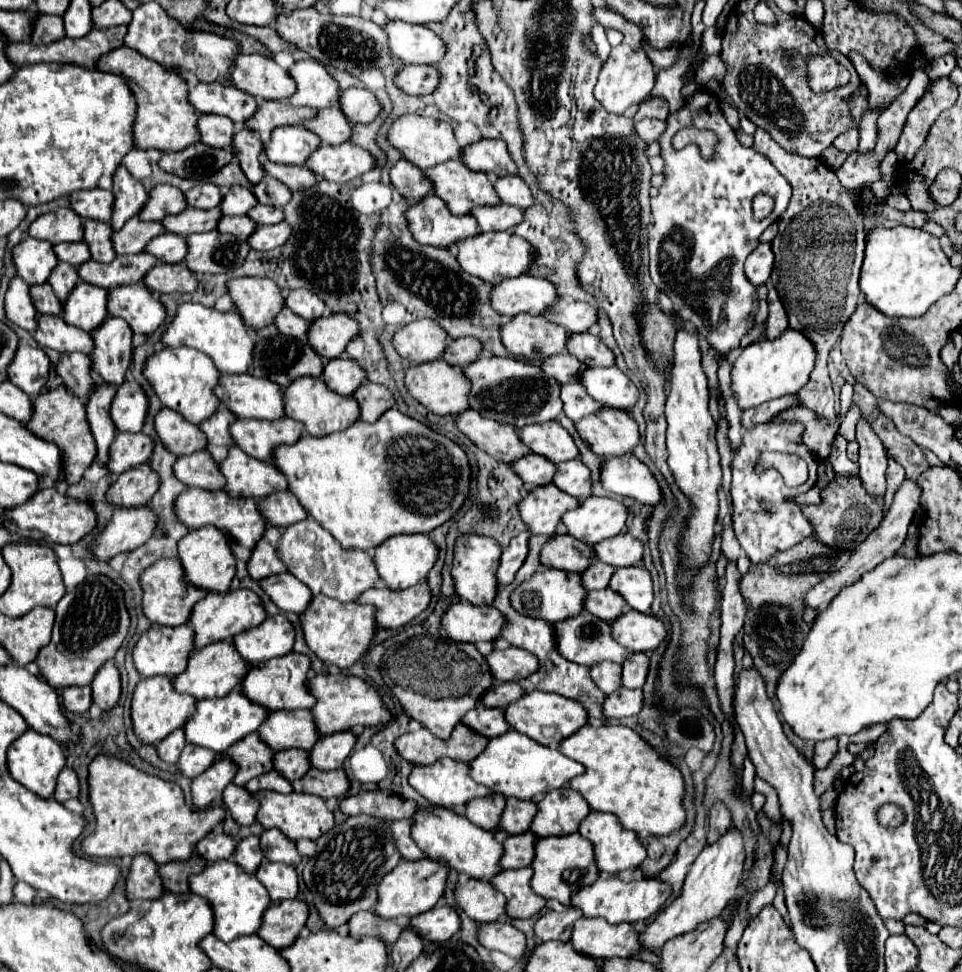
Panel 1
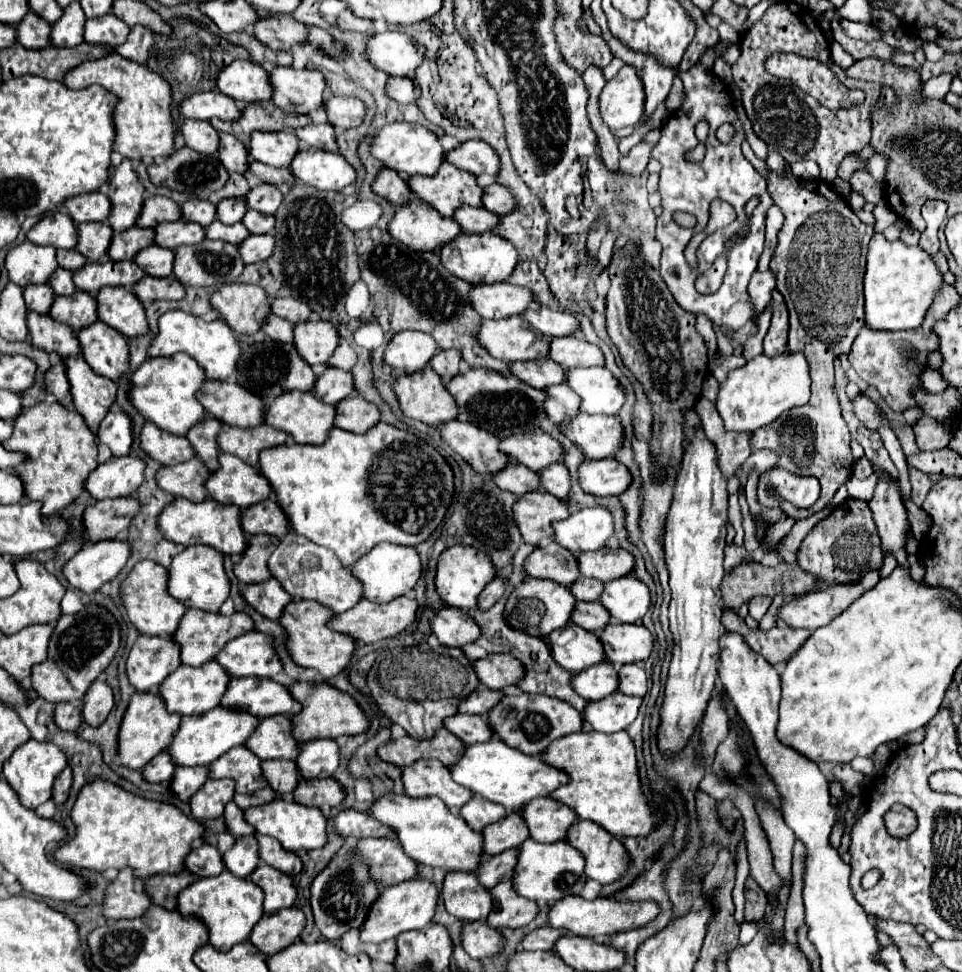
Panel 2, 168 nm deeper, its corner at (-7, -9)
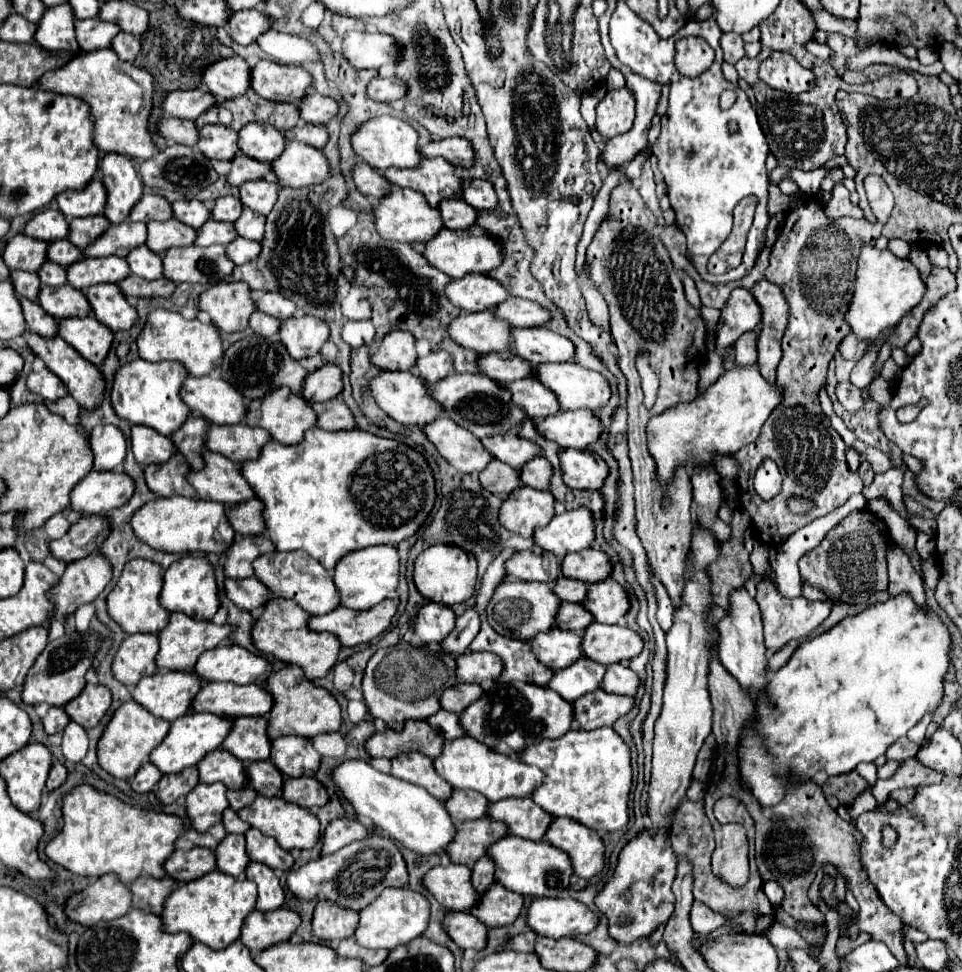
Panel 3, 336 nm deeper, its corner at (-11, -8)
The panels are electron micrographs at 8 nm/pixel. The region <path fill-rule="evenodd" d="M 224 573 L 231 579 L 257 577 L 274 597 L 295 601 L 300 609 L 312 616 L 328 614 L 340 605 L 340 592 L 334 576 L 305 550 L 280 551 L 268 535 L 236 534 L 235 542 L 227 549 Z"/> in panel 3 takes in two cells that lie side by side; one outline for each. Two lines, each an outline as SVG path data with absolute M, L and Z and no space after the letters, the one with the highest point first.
M236 534L235 542L227 549L224 573L231 579L254 577L252 563L258 556L276 550L268 535Z
M274 550L268 554L258 556L252 563L254 577L257 577L274 597L295 601L300 609L312 616L328 614L340 605L340 592L334 576L329 573L316 558L312 558L305 550L292 550L289 552Z

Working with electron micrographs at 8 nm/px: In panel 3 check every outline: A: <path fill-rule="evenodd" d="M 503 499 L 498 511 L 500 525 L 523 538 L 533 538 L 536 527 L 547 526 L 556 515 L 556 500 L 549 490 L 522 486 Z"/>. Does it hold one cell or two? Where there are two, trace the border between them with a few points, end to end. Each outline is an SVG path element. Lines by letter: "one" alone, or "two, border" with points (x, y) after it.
A: one

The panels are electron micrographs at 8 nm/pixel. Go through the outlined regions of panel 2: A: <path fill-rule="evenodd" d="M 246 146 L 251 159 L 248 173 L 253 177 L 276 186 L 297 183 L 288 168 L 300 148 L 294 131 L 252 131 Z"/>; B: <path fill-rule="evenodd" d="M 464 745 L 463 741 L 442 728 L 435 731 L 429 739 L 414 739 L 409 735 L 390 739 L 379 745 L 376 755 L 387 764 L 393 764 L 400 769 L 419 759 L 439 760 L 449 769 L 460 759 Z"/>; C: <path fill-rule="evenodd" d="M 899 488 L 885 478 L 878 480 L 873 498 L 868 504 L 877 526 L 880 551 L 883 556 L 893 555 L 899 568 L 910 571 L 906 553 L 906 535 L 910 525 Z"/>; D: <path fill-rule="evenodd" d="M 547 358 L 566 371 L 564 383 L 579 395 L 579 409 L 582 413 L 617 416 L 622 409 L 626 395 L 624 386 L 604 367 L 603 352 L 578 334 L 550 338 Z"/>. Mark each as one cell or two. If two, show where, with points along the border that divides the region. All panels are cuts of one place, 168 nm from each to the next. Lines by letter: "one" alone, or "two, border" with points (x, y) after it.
A: two, border (251, 159), (271, 166), (287, 168)
B: one
C: one
D: two, border (603, 366), (574, 366), (566, 372)

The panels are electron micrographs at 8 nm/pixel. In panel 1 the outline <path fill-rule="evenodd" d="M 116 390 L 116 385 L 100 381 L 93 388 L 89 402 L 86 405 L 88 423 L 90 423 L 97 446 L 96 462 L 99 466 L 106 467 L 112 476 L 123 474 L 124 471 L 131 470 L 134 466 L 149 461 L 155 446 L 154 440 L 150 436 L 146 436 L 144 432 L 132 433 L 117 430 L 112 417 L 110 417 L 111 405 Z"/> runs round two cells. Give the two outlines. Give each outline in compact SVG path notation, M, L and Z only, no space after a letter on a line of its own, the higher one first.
M100 381L93 388L89 402L86 405L88 423L90 423L97 446L96 462L101 467L107 467L108 461L110 461L110 445L119 434L119 430L117 430L112 417L110 417L111 405L116 390L116 385Z
M119 432L109 448L107 470L112 476L123 474L147 462L154 451L154 440L144 432Z

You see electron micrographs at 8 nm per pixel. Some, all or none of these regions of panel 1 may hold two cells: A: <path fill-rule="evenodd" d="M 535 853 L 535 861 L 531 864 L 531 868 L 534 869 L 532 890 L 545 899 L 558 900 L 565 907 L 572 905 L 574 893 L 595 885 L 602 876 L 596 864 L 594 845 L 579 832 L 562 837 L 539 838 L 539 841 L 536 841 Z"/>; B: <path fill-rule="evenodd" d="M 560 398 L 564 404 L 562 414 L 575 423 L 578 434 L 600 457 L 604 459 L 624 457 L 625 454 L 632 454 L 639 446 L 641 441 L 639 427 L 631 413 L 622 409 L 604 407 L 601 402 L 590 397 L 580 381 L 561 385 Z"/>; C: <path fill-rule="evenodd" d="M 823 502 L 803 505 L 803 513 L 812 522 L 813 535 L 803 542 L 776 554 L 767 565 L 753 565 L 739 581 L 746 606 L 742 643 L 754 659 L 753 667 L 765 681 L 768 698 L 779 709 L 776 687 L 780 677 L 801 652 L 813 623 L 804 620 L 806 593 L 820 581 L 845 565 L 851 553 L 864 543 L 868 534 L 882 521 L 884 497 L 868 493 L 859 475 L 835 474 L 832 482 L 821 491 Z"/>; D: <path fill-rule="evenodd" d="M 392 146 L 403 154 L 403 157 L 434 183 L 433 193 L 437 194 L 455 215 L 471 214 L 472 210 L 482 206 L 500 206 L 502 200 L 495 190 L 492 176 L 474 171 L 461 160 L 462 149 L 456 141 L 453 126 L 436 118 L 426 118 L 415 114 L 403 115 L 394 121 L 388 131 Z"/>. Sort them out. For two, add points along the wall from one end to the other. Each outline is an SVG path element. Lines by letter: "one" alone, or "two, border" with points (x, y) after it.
A: one
B: two, border (605, 408), (579, 419), (575, 423)
C: two, border (813, 534), (826, 545), (851, 552)
D: two, border (460, 159), (448, 159), (423, 171)

